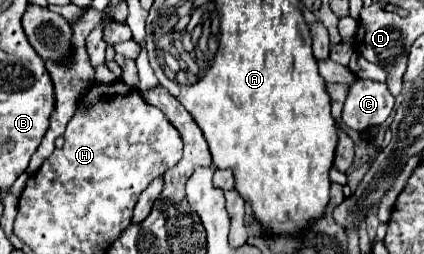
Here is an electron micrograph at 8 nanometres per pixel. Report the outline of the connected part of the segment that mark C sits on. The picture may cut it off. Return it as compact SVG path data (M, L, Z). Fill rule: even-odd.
M358 79L352 83L346 97L342 121L356 131L366 131L370 127L382 125L388 119L392 105L394 97L390 95L386 83Z

